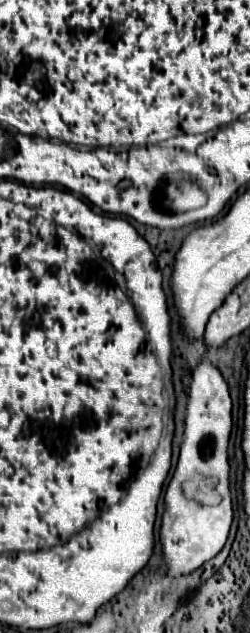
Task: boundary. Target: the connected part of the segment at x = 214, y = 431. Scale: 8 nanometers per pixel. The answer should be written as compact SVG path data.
M208 361L200 363L190 383L186 429L176 471L166 489L160 539L168 575L186 575L212 559L226 543L234 511L230 491L228 441L232 433L232 401L220 371Z

